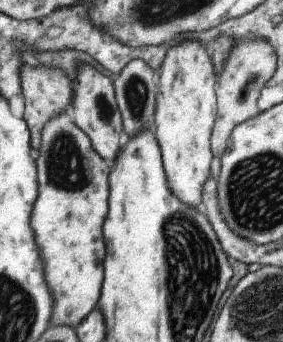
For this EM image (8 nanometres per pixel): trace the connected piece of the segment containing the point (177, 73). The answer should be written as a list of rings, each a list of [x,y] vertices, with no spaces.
[[[184,40],[170,50],[158,70],[158,90],[154,104],[152,132],[160,150],[168,190],[178,202],[200,210],[202,184],[210,176],[212,148],[210,134],[216,118],[215,78],[209,48],[196,40]]]

